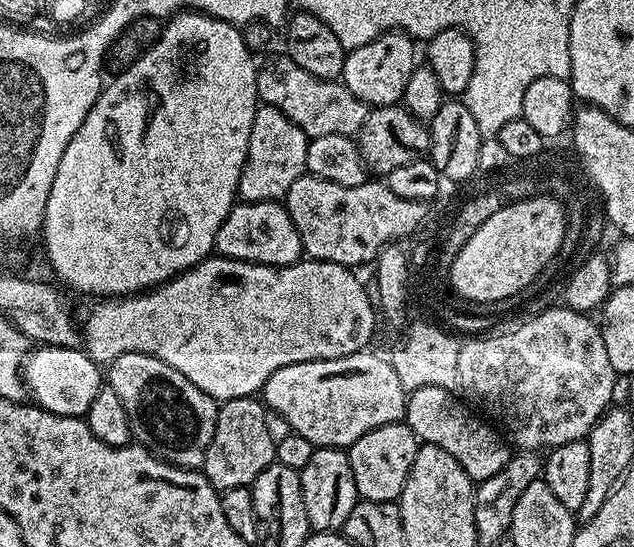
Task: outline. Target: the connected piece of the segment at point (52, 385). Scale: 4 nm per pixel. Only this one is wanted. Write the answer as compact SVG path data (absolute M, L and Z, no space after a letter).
M37 346L25 357L25 386L32 403L56 416L84 417L103 387L102 369L81 348Z

